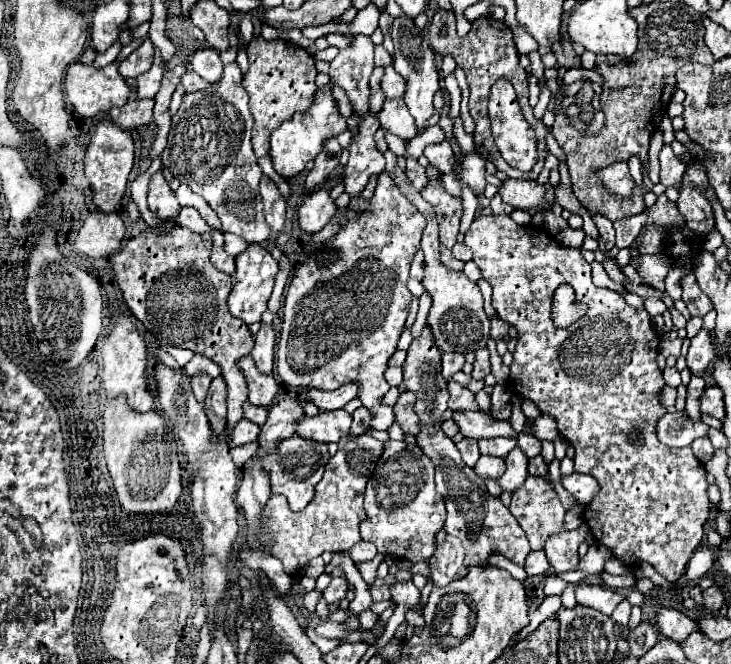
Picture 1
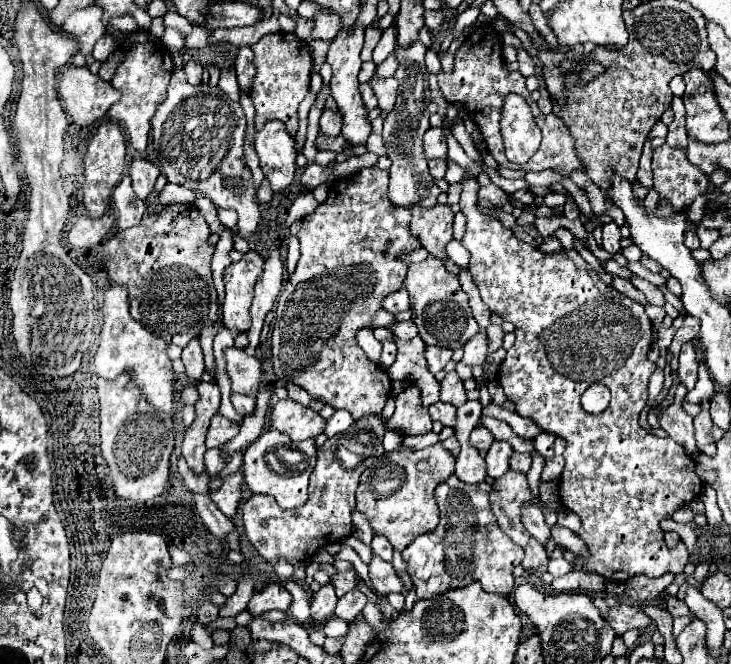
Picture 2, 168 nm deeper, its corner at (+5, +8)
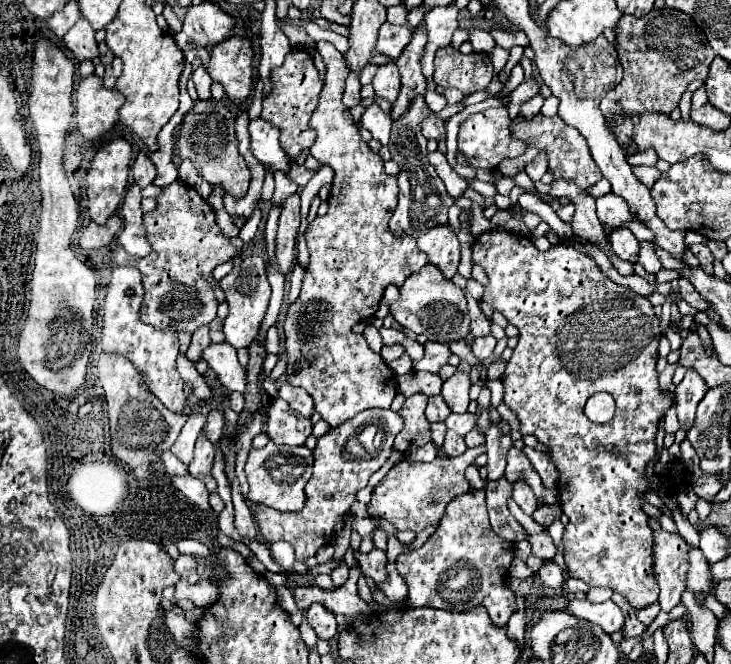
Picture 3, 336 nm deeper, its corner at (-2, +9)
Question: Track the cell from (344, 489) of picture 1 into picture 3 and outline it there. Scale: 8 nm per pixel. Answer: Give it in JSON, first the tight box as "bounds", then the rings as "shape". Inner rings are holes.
{"bounds":[254,409,404,561],"shape":[[[372,409],[372,425],[364,413],[356,415],[354,419],[330,429],[322,435],[314,447],[314,473],[306,485],[306,505],[302,511],[296,513],[282,513],[270,509],[266,505],[256,505],[254,517],[258,523],[258,531],[266,543],[274,541],[288,541],[296,551],[296,561],[306,561],[308,557],[316,555],[322,545],[328,545],[334,537],[334,523],[336,517],[346,515],[356,493],[368,485],[372,473],[376,473],[392,455],[394,437],[402,431],[404,423],[398,413],[392,409]],[[368,427],[376,427],[372,447],[362,445],[360,433]]]}

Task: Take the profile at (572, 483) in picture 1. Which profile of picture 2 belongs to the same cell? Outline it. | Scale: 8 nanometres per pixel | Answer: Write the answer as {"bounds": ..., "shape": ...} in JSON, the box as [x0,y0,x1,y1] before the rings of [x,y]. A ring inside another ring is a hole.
{"bounds":[533,432,556,458],"shape":[[[541,432],[535,440],[533,440],[533,444],[535,444],[535,448],[545,456],[545,458],[551,458],[554,457],[554,450],[553,450],[553,444],[556,439],[556,436],[553,434],[549,434],[549,432]]]}

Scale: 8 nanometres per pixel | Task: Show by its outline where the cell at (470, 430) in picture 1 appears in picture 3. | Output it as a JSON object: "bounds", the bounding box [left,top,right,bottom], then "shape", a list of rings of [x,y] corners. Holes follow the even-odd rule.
{"bounds":[426,395,452,423],"shape":[[[436,395],[436,397],[428,397],[428,407],[426,407],[426,419],[430,423],[434,421],[446,421],[446,417],[450,415],[452,411],[446,407],[442,395]]]}

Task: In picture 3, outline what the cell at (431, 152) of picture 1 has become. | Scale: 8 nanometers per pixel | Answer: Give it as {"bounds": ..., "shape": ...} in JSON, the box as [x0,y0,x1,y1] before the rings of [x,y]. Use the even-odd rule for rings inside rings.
{"bounds":[420,115,446,139],"shape":[[[428,115],[424,121],[420,121],[420,129],[422,135],[426,139],[446,139],[446,131],[444,131],[444,121],[438,115]]]}

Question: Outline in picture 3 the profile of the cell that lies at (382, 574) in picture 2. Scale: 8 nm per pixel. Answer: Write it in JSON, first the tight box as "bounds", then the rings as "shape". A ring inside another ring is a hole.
{"bounds":[354,549,386,583],"shape":[[[372,549],[370,553],[361,553],[359,550],[354,551],[358,560],[360,569],[366,577],[370,577],[374,583],[386,581],[386,553],[380,549]]]}

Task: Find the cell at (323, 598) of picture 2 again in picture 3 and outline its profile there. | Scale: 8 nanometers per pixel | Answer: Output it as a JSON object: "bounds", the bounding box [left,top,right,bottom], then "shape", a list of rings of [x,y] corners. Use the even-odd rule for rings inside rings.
{"bounds":[308,603,336,641],"shape":[[[314,603],[314,605],[308,607],[308,623],[310,623],[310,627],[316,631],[316,635],[320,639],[330,641],[336,635],[336,619],[320,603]]]}

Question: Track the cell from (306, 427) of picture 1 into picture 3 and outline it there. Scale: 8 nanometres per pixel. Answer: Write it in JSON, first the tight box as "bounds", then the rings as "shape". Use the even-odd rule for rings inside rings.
{"bounds":[266,399,312,445],"shape":[[[274,399],[266,413],[266,433],[276,445],[304,445],[312,423],[292,411],[284,399]]]}

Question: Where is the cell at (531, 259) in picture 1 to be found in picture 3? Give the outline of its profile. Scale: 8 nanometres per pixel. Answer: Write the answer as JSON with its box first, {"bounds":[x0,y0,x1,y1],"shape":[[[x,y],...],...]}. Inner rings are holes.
{"bounds":[472,229,674,609],"shape":[[[494,229],[488,231],[484,235],[480,235],[474,243],[472,249],[472,263],[480,265],[488,279],[490,285],[484,289],[484,301],[490,303],[494,309],[502,311],[504,317],[520,331],[518,335],[518,345],[514,349],[514,355],[510,357],[510,361],[506,363],[506,371],[502,375],[502,385],[504,385],[504,403],[508,405],[508,409],[518,417],[520,421],[520,433],[528,433],[534,435],[538,439],[538,443],[542,443],[546,447],[546,453],[550,457],[550,461],[556,465],[556,469],[560,471],[560,481],[558,481],[558,489],[560,489],[560,505],[562,511],[568,515],[570,523],[568,527],[564,527],[564,561],[566,567],[570,571],[570,577],[582,579],[586,581],[588,587],[608,587],[614,593],[620,593],[622,597],[626,597],[626,601],[634,607],[634,609],[644,609],[652,603],[658,601],[658,583],[656,577],[652,573],[652,565],[654,565],[654,557],[652,557],[652,529],[648,527],[648,515],[640,509],[640,505],[644,503],[640,493],[650,489],[650,485],[644,479],[644,467],[650,459],[654,459],[656,455],[656,431],[658,431],[658,423],[660,417],[664,417],[666,409],[674,405],[674,399],[670,393],[662,391],[658,385],[658,373],[656,373],[656,359],[658,359],[658,341],[662,337],[662,329],[660,329],[660,319],[654,315],[654,309],[650,305],[650,301],[626,287],[616,285],[598,265],[596,261],[582,253],[576,251],[572,245],[564,245],[558,243],[554,247],[550,247],[548,251],[538,251],[534,247],[534,243],[524,237],[524,235],[516,235],[504,229]],[[606,391],[614,397],[616,401],[616,415],[614,421],[608,421],[604,425],[596,425],[592,423],[586,415],[584,415],[584,403],[588,401],[588,397],[592,397],[594,393]]]}

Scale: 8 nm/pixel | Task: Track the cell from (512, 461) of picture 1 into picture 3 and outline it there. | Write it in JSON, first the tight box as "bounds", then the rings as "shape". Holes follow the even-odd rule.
{"bounds":[484,407,512,481],"shape":[[[490,407],[490,419],[492,425],[484,431],[486,435],[486,447],[488,447],[488,481],[498,481],[504,475],[504,467],[506,467],[506,453],[512,447],[512,439],[510,435],[502,433],[500,425],[500,415],[494,407]]]}

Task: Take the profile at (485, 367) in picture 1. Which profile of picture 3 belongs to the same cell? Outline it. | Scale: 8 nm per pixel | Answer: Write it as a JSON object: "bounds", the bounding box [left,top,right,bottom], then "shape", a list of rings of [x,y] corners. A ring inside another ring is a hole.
{"bounds":[472,335,496,361],"shape":[[[484,335],[484,337],[476,337],[476,341],[472,343],[472,353],[476,355],[478,361],[484,361],[492,355],[496,347],[496,339],[492,335]]]}

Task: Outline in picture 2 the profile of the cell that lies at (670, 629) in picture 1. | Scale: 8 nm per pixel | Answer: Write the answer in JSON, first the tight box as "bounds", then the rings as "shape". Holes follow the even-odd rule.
{"bounds":[605,604,655,636],"shape":[[[619,604],[609,610],[605,620],[611,624],[617,636],[625,634],[629,628],[639,628],[639,630],[653,630],[655,622],[639,608],[639,606],[629,606],[629,604]]]}

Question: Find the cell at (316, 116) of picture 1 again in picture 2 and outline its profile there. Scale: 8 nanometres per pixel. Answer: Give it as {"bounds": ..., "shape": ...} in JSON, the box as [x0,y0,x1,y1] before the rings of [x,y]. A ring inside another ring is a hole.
{"bounds":[255,120,299,192],"shape":[[[271,120],[257,132],[255,150],[261,160],[261,170],[269,178],[273,192],[283,192],[295,174],[295,160],[299,156],[295,136],[289,136],[281,120]]]}

